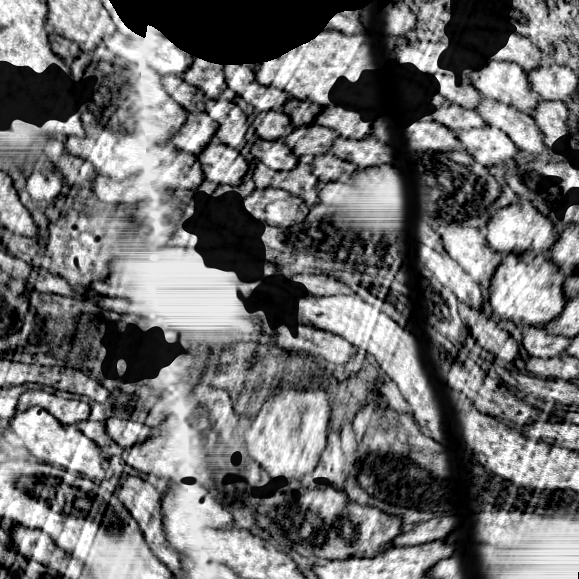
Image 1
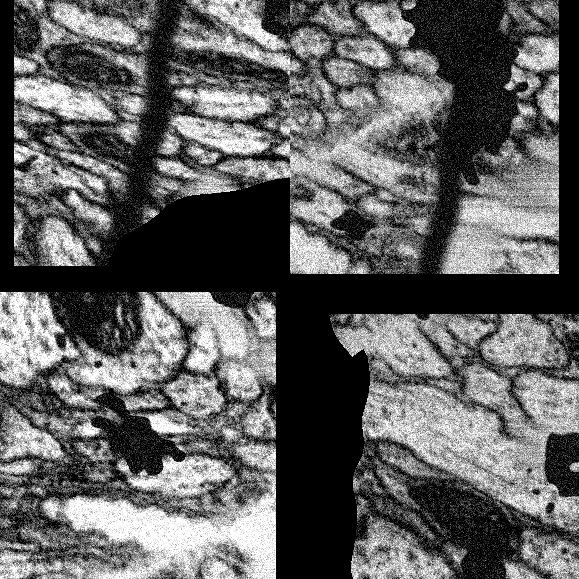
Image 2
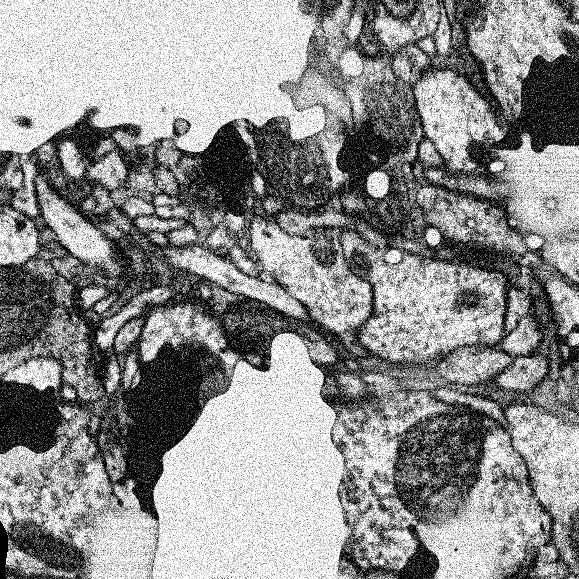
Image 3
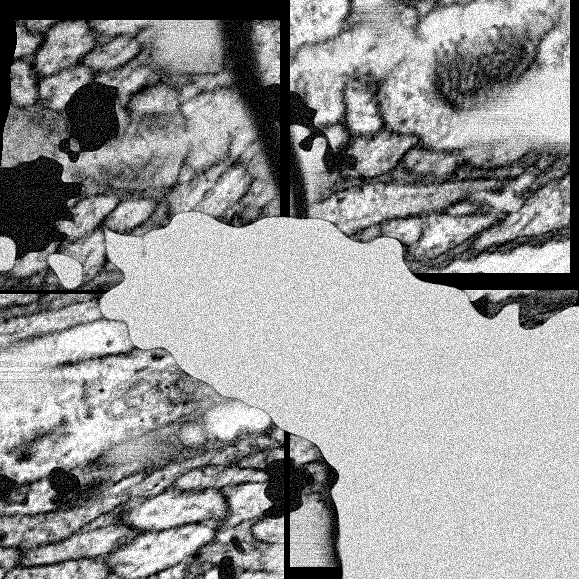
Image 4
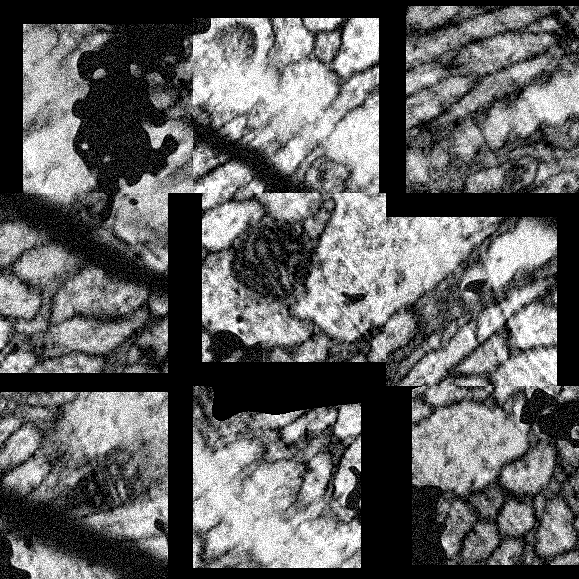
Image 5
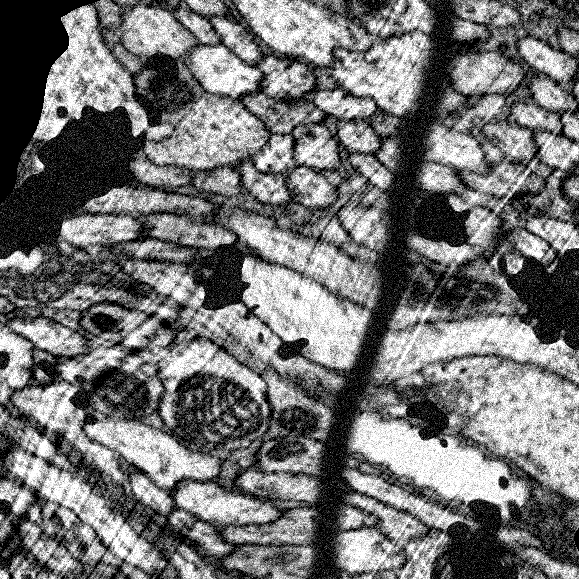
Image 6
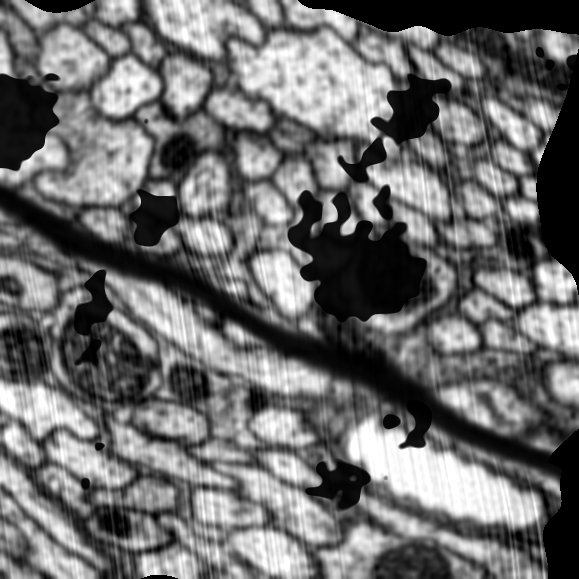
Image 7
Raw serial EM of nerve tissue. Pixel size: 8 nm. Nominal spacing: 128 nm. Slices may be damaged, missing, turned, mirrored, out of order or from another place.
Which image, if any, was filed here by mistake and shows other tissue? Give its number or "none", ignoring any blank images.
3

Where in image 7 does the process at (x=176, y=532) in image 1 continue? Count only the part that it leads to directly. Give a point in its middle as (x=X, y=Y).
(x=42, y=409)

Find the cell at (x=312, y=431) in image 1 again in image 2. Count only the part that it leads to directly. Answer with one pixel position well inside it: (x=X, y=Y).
(x=107, y=28)

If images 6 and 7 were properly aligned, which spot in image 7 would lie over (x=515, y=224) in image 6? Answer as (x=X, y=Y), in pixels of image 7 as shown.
(x=449, y=268)

